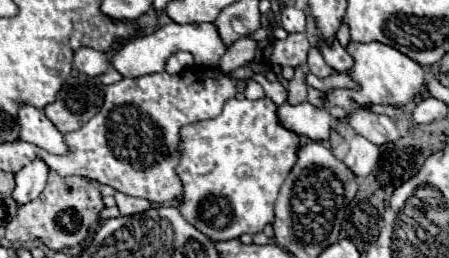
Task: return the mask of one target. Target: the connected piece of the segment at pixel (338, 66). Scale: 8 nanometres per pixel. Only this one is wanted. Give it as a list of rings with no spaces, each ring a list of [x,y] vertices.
[[[320,40],[320,52],[322,52],[326,64],[332,66],[336,72],[346,72],[346,74],[350,74],[352,66],[354,66],[354,60],[350,58],[350,54],[348,54],[338,42],[334,42],[332,48],[330,48],[330,46],[324,44],[324,40]]]

